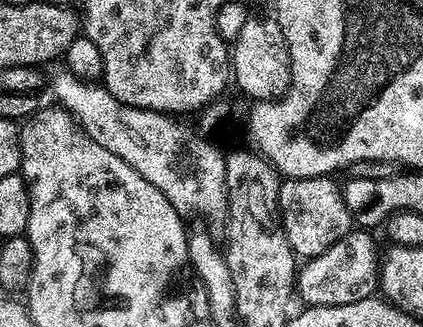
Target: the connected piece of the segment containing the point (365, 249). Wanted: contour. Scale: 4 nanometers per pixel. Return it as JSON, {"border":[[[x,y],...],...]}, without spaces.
{"border":[[[345,232],[328,250],[317,257],[309,257],[299,266],[295,279],[295,292],[304,300],[305,306],[345,305],[358,303],[362,299],[373,296],[378,289],[378,263],[374,259],[374,245],[371,232]]]}

